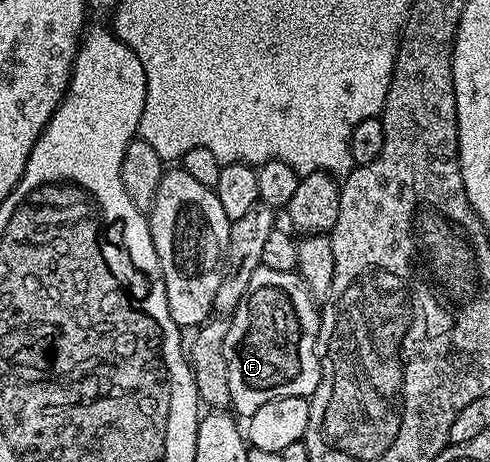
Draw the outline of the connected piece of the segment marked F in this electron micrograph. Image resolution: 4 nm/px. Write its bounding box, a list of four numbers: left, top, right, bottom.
[224,265,320,415]

